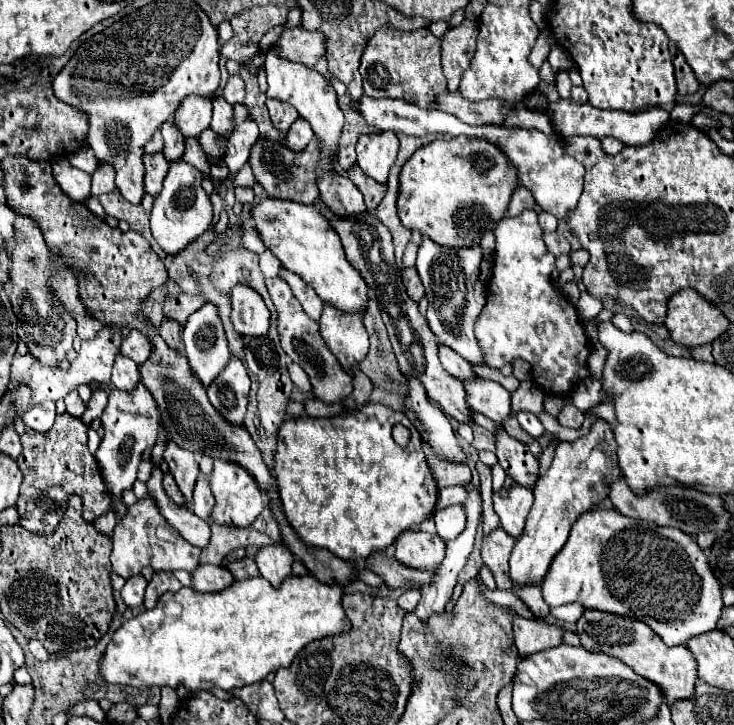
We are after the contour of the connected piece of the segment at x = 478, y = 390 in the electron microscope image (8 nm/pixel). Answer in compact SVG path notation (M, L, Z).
M469 379L461 381L465 389L465 399L471 409L483 413L485 417L501 423L505 417L511 415L509 407L509 391L505 391L495 381L485 379Z

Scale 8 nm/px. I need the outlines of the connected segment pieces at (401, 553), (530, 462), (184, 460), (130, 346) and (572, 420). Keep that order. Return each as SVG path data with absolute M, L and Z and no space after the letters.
M405 531L395 541L395 559L415 569L435 569L445 557L445 543L439 535Z
M503 429L497 431L497 459L499 465L505 469L505 473L519 485L533 489L537 477L539 477L539 461L533 457L533 453L519 443L517 439L509 437Z
M169 441L163 457L165 457L165 461L169 465L169 471L173 473L175 481L179 485L179 491L185 497L185 505L191 507L193 485L195 485L195 479L197 479L197 473L199 473L199 465L195 461L195 455L185 451L185 449L181 449L173 441Z
M131 331L123 341L121 341L121 355L133 359L137 365L141 365L151 353L151 345L145 339L145 335L141 335L139 331Z
M567 397L567 399L565 399L565 407L563 407L563 411L559 413L559 417L557 417L559 425L571 427L571 429L579 429L579 427L583 425L583 419L585 419L585 415L583 415L583 413L571 403L571 399Z

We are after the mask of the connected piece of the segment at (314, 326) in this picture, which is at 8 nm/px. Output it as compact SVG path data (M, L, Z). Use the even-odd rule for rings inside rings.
M279 277L267 279L267 289L269 289L269 295L277 307L277 313L279 313L277 321L279 321L279 337L281 337L283 351L297 365L301 365L303 371L309 375L315 397L319 397L325 403L341 403L353 391L351 375L341 367L341 363L333 357L333 353L325 345L325 341L319 333L319 323L313 321L311 317L305 317L305 311L301 309L299 301L293 297L289 285L285 285L283 279L279 279ZM321 341L323 341L323 345L321 345Z

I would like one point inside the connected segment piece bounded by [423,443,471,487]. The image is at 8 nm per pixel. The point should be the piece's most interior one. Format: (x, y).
(446, 473)

